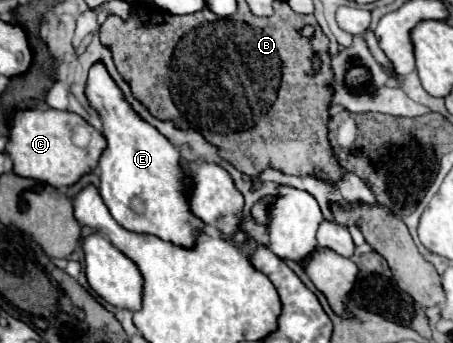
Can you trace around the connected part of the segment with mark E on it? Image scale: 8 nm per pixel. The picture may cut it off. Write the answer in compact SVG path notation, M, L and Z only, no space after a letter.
M102 63L90 69L86 93L90 105L100 113L108 141L100 157L100 195L112 217L128 231L156 235L178 247L194 247L206 223L186 203L186 183L182 183L182 167L178 167L182 155L178 149L134 113Z

